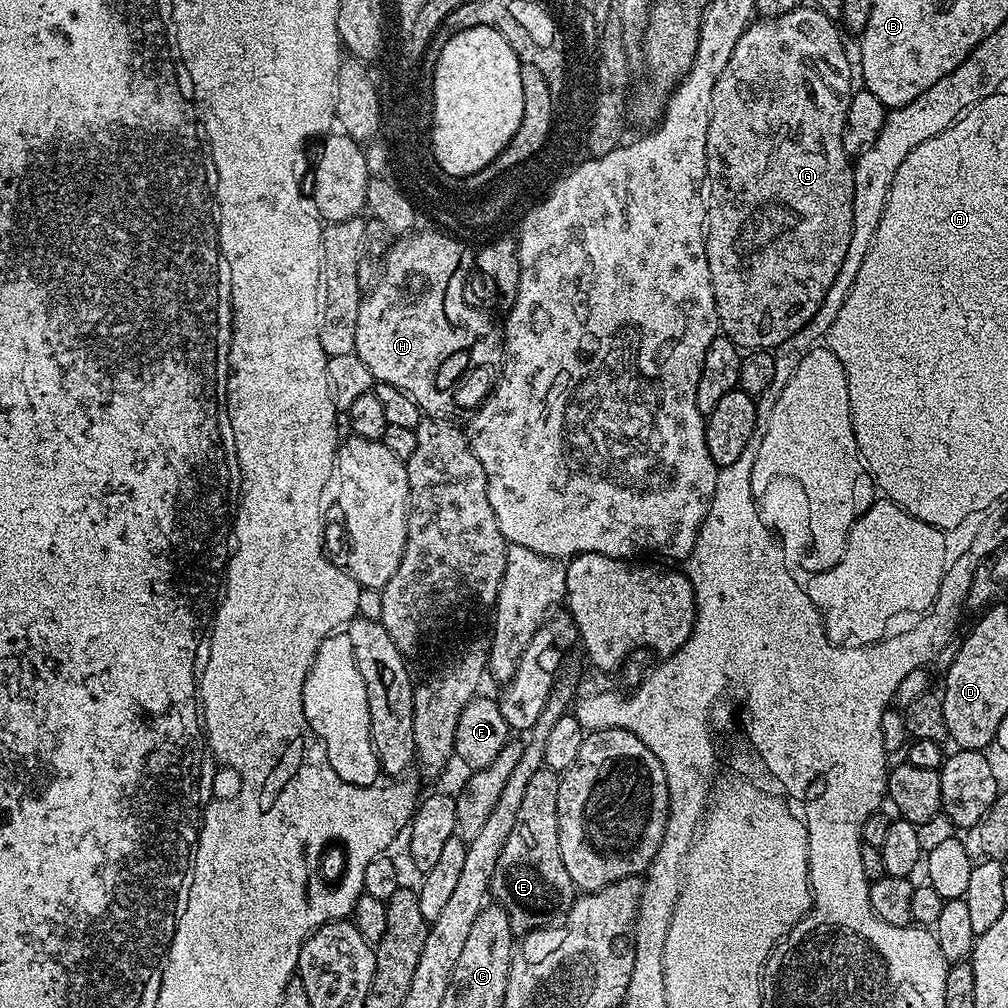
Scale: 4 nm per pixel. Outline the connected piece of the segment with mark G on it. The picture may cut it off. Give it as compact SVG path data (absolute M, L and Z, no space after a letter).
M801 6L790 10L781 16L770 16L767 18L757 19L749 24L748 28L742 34L742 38L738 38L738 46L734 46L734 54L732 60L726 62L726 70L724 76L718 78L716 83L716 98L712 102L710 110L710 130L706 138L706 154L708 155L708 174L706 177L706 254L710 262L710 274L712 275L712 289L714 290L714 298L716 299L716 313L720 319L720 332L729 336L736 347L741 350L775 350L775 348L792 334L796 334L798 330L802 330L804 326L813 318L815 312L822 306L826 294L830 290L830 286L834 286L834 278L838 278L838 274L842 270L842 262L846 258L846 250L850 250L850 238L852 237L852 219L854 218L854 210L852 209L852 199L854 198L854 178L852 177L852 164L848 152L842 146L842 130L846 126L846 114L848 107L852 101L852 93L854 85L852 85L852 76L854 80L854 68L847 64L844 59L848 54L844 51L844 40L840 37L841 29L838 27L837 21L826 13L821 12L815 6Z

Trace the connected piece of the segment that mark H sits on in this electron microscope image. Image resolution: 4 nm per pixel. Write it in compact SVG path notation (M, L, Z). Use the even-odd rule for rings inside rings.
M444 230L436 232L413 231L405 234L395 241L387 250L384 258L384 265L380 277L367 289L366 295L360 301L358 310L358 326L356 327L356 356L366 362L366 370L370 370L373 381L389 384L395 388L401 388L417 406L421 413L428 418L452 418L455 412L471 413L480 407L487 400L488 396L484 388L488 388L488 380L495 380L492 376L492 356L488 356L488 348L484 348L484 340L480 340L480 320L476 320L475 307L468 305L468 300L464 297L464 279L468 276L468 268L473 267L474 252L463 244L462 239L449 234Z

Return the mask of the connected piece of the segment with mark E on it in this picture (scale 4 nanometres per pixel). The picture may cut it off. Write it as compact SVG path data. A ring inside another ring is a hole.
M539 768L530 777L514 830L498 854L498 866L492 879L491 899L506 910L513 933L527 934L535 928L551 925L559 912L567 913L578 889L562 862L562 846L558 842L558 786L560 776Z

